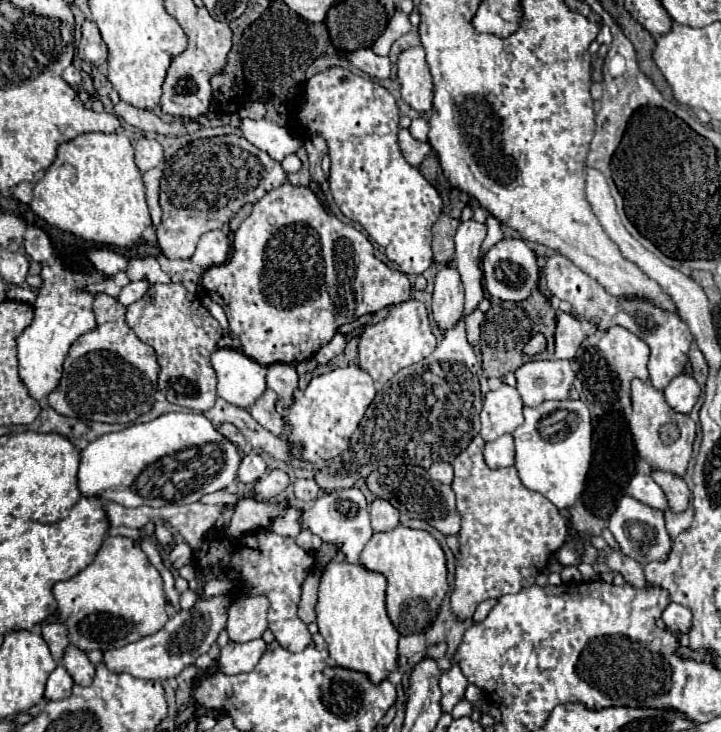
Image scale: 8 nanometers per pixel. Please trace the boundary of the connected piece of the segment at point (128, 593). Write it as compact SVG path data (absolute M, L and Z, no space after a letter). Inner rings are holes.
M108 536L88 568L84 568L74 578L66 582L58 582L54 586L54 598L58 605L57 622L66 624L70 642L86 652L122 648L130 642L136 642L148 634L158 632L168 620L164 610L166 598L164 598L164 582L160 572L148 562L146 554L140 550L136 540L124 536Z

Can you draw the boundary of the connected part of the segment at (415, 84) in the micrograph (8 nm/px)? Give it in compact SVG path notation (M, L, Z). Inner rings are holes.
M422 46L408 48L398 56L398 80L402 86L402 98L406 104L410 104L412 110L432 110L434 82Z

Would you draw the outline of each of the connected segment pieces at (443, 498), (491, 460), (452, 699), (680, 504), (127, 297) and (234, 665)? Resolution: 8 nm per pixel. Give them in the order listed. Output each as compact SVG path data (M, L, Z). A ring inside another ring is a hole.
M396 466L396 468L378 468L366 478L366 484L370 492L378 498L388 500L400 514L406 514L408 518L418 518L428 522L432 528L440 530L446 536L458 536L460 532L460 520L458 508L456 508L456 496L454 490L434 478L422 468L422 466Z
M504 434L494 442L486 442L484 460L494 470L514 466L514 438L510 434Z
M456 664L440 676L440 690L442 690L440 708L442 708L442 712L452 712L452 708L464 698L466 686L468 686L468 682L466 682L460 666L456 666Z
M652 470L648 472L650 478L666 492L670 508L674 512L682 512L688 508L688 500L690 500L690 490L684 482L684 478L672 474L672 472L664 472L664 470Z
M140 280L140 282L130 282L128 286L124 286L122 288L122 292L120 292L120 304L122 306L130 306L130 304L134 304L134 302L138 302L144 294L146 294L146 290L148 290L148 282L146 280Z
M262 638L244 642L244 644L236 644L236 642L228 642L218 656L218 666L224 674L240 674L240 672L250 672L258 660L262 658L266 650L266 642Z

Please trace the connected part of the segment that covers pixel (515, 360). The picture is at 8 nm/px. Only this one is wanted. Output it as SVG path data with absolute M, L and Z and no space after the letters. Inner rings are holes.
M534 290L532 296L522 302L500 302L498 300L498 304L492 304L492 308L486 314L486 322L482 326L482 336L480 336L484 376L502 378L502 376L506 376L506 372L516 372L528 360L552 358L554 326L556 326L554 310L552 310L550 302L538 290ZM534 334L544 334L548 340L548 348L546 348L546 352L542 352L538 356L526 356L522 352L522 348L526 346L526 340L530 340L530 336L534 336Z

